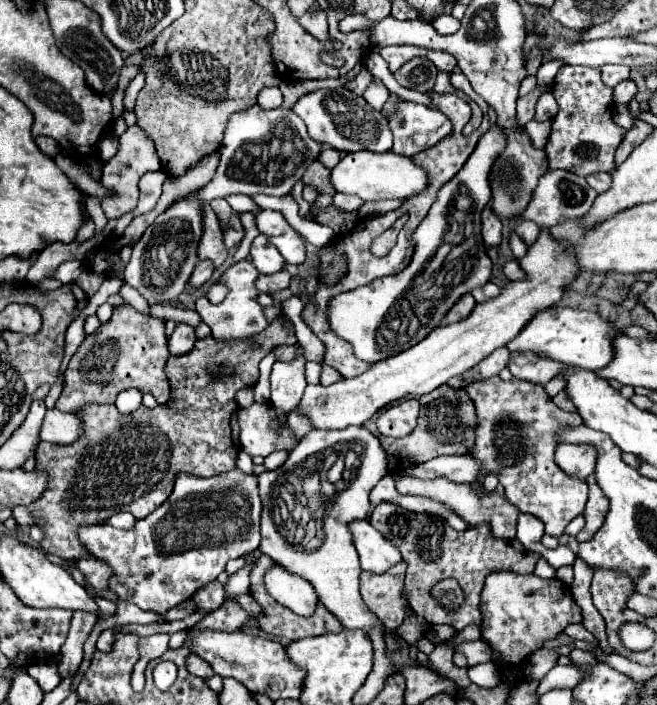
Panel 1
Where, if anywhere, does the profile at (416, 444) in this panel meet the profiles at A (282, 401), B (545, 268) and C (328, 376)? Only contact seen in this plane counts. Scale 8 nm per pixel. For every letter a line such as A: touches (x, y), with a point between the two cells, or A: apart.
A: apart
B: touches (432, 390)
C: apart

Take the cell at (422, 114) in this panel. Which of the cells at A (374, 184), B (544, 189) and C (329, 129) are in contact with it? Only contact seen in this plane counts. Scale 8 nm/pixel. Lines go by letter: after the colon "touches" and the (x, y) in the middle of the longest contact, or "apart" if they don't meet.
A: touches (400, 154)
B: apart
C: touches (390, 133)

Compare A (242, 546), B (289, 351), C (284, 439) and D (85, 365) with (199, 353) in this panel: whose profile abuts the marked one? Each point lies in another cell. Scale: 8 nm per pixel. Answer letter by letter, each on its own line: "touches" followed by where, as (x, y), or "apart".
A: touches (173, 483)
B: touches (284, 343)
C: touches (238, 429)
D: touches (166, 375)

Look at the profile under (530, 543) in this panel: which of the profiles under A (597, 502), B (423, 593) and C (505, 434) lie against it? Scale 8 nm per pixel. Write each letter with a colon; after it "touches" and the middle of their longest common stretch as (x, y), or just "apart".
A: apart
B: touches (526, 548)
C: touches (537, 518)

